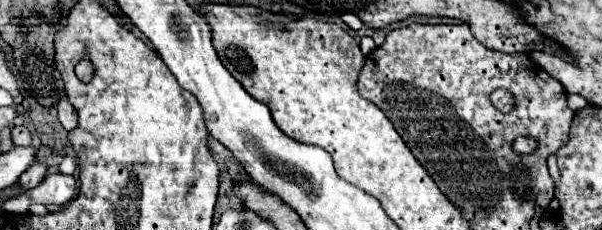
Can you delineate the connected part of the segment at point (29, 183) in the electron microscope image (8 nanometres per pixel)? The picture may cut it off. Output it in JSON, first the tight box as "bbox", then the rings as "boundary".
{"bbox":[18,162,48,190],"boundary":[[[34,162],[34,164],[32,164],[32,166],[30,166],[22,176],[20,176],[18,182],[22,182],[20,186],[22,186],[24,190],[36,188],[36,186],[44,180],[46,172],[48,172],[48,164],[46,164],[46,162]]]}

